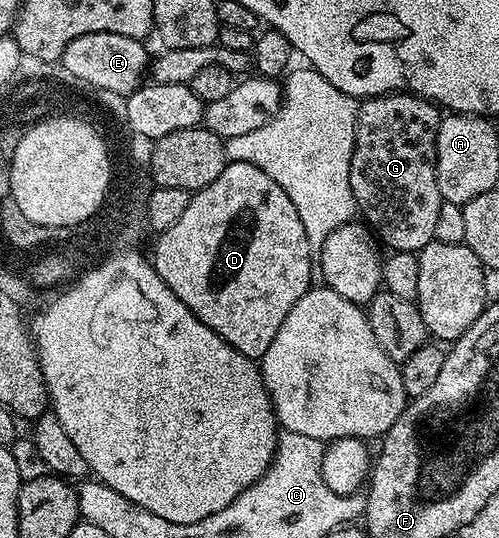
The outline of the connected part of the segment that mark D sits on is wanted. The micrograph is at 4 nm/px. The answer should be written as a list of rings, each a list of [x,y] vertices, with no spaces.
[[[234,160],[225,164],[222,174],[218,174],[218,178],[214,178],[214,182],[210,182],[210,186],[199,188],[197,192],[189,195],[188,205],[182,218],[178,218],[178,222],[174,222],[174,226],[170,226],[170,230],[159,233],[155,239],[156,249],[150,253],[150,259],[152,267],[160,275],[162,282],[166,282],[166,286],[170,286],[170,290],[174,290],[174,294],[178,294],[178,298],[182,298],[182,302],[186,302],[189,310],[206,326],[210,326],[210,330],[214,330],[214,334],[218,334],[230,346],[234,346],[234,350],[238,350],[243,356],[261,358],[266,354],[270,344],[274,341],[274,336],[278,334],[282,322],[286,321],[286,316],[290,314],[290,310],[294,309],[294,304],[314,284],[312,281],[314,250],[308,245],[306,230],[302,226],[302,218],[298,218],[298,210],[294,210],[294,202],[290,202],[286,190],[282,190],[282,186],[278,186],[278,182],[274,182],[274,178],[270,178],[270,174],[266,174],[266,170],[258,170],[258,166],[254,166],[250,162]]]

